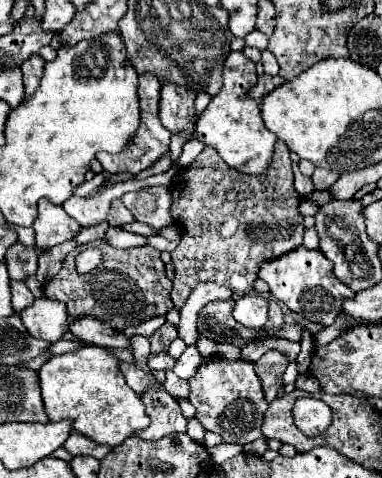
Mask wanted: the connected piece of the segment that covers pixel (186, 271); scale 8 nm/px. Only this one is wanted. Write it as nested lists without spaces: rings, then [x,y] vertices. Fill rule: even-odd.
[[[277,140],[273,150],[273,160],[265,174],[261,176],[249,176],[239,174],[235,168],[223,162],[223,158],[213,150],[205,148],[195,162],[191,162],[187,168],[181,168],[173,182],[171,182],[171,216],[174,221],[183,228],[183,236],[179,246],[171,252],[173,266],[175,266],[175,280],[171,290],[171,300],[175,308],[183,306],[187,302],[191,290],[199,282],[215,282],[219,286],[227,286],[233,294],[245,296],[253,290],[253,282],[257,280],[261,262],[269,262],[279,258],[281,254],[295,250],[303,244],[303,216],[299,212],[301,194],[293,188],[293,170],[289,160],[289,148]]]

